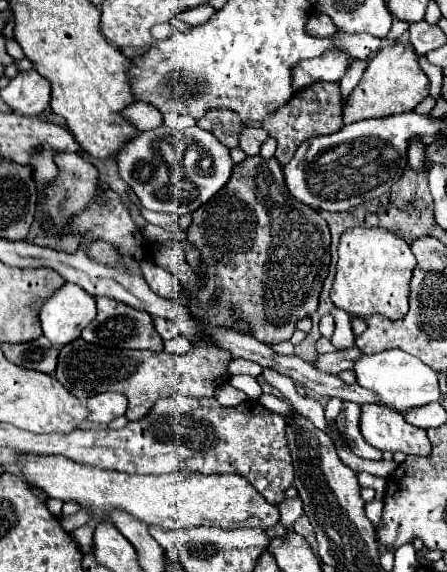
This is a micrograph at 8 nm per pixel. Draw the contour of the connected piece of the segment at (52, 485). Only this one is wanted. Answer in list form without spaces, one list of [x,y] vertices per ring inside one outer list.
[[[22,456],[22,476],[28,484],[44,490],[48,498],[62,502],[76,500],[84,508],[90,508],[94,520],[72,532],[82,552],[92,550],[94,528],[108,518],[108,512],[118,508],[126,510],[134,518],[150,524],[158,524],[166,530],[180,530],[192,526],[218,526],[224,530],[234,528],[262,528],[268,530],[278,524],[276,504],[266,502],[242,476],[236,474],[124,474],[114,470],[100,470],[86,464],[78,464],[64,456]]]

